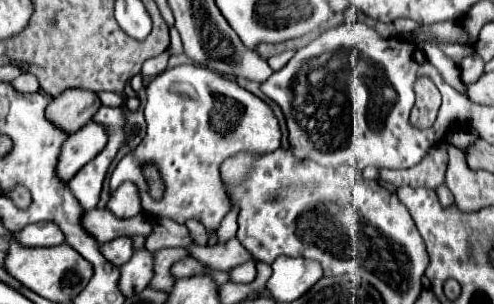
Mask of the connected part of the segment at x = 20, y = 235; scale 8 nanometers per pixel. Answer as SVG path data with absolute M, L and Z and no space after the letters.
M42 221L26 225L22 231L16 233L16 239L22 241L22 245L26 247L54 247L62 245L66 241L66 235L52 221Z

